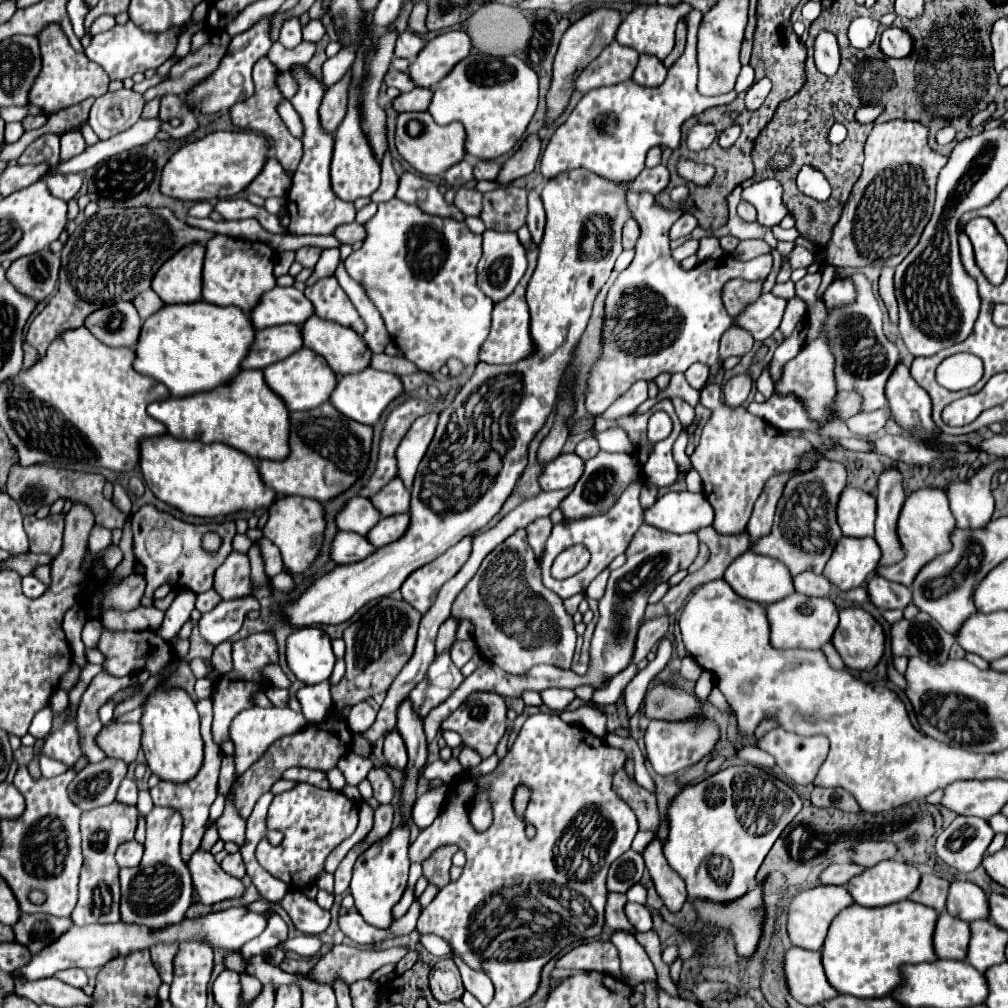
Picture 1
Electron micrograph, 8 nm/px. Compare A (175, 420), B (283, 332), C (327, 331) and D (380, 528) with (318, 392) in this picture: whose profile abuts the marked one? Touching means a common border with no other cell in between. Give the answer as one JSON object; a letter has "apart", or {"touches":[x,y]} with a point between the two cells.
{"A":{"touches":[274,392]},"B":{"touches":[283,358]},"C":{"touches":[323,358]},"D":"apart"}

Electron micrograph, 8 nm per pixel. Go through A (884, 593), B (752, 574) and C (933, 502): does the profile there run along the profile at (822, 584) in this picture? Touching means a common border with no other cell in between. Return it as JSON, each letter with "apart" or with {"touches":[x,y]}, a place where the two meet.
{"A":"apart","B":{"touches":[793,584]},"C":"apart"}

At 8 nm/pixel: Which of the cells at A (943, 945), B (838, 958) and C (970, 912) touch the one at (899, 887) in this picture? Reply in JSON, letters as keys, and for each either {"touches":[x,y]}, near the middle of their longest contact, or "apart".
{"A":"apart","B":{"touches":[880,906]},"C":"apart"}

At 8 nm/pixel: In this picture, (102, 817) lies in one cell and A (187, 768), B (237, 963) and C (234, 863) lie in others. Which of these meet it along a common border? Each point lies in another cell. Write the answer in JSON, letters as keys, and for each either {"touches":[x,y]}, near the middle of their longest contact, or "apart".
{"A":"apart","B":"apart","C":"apart"}

